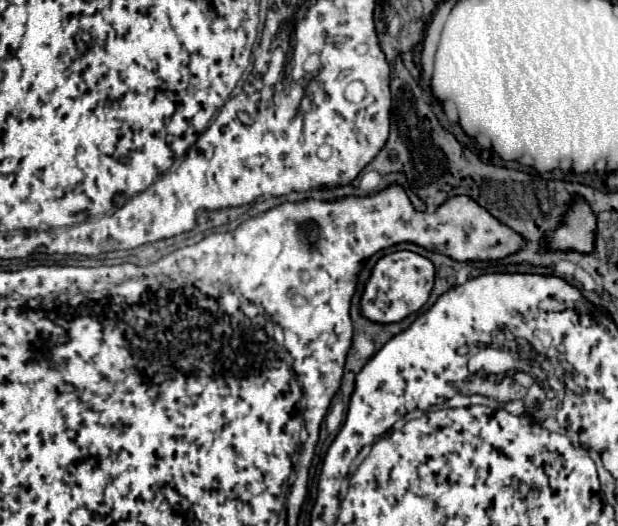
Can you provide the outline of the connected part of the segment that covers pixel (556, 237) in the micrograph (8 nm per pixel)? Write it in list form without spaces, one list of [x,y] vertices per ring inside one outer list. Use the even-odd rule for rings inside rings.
[[[585,201],[573,203],[565,223],[547,235],[547,243],[553,249],[591,251],[595,239],[595,215]]]

